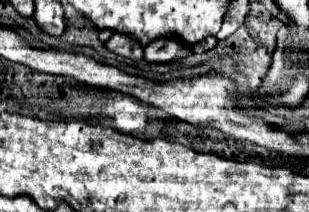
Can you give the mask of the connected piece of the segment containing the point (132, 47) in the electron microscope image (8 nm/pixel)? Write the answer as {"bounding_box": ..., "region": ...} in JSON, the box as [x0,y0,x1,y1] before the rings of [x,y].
{"bounding_box":[106,34,144,62],"region":[[[112,34],[110,40],[106,42],[106,48],[122,58],[130,58],[134,62],[142,60],[142,52],[144,48],[140,48],[140,44],[132,44],[132,40],[128,40],[128,36],[116,36]]]}

